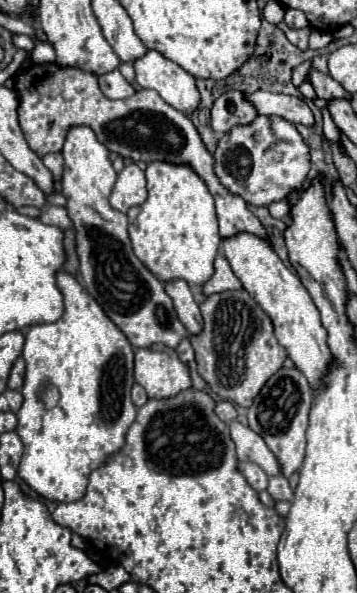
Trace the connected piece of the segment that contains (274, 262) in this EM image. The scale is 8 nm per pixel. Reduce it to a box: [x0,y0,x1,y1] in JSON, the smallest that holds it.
[222,231,332,387]

